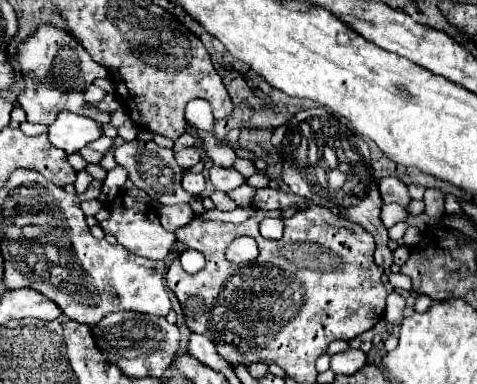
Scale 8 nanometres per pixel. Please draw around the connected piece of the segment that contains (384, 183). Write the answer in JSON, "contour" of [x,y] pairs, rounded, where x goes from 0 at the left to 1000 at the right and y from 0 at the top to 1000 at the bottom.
{"contour":[[[811,458],[811,464],[799,464],[799,516],[803,526],[832,526],[841,536],[853,542],[862,510],[853,505],[853,484],[828,464],[828,458]]]}

